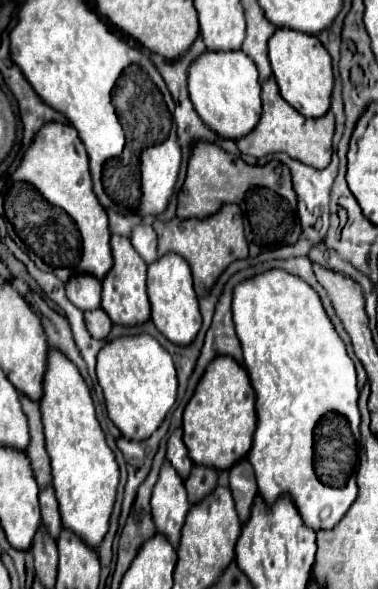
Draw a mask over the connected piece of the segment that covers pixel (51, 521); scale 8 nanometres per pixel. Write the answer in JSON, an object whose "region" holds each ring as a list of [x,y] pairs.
{"region":[[[50,484],[50,488],[46,488],[46,490],[40,492],[40,508],[42,508],[42,522],[44,522],[44,526],[52,532],[52,538],[58,538],[62,522],[60,522],[58,502],[56,502],[52,484]]]}

